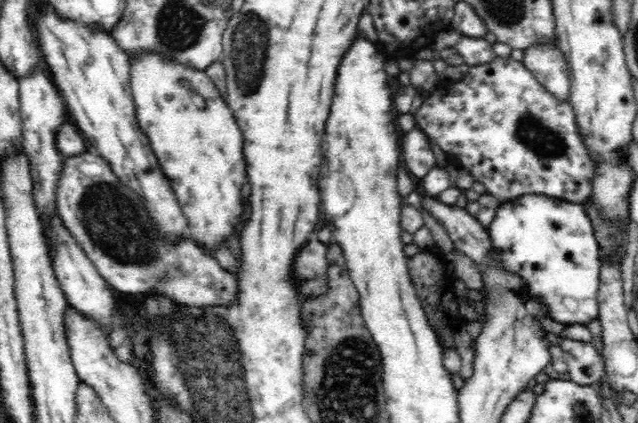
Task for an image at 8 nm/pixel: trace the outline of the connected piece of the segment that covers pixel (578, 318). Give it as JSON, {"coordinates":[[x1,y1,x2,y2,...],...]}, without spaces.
{"coordinates":[[522,195,498,207,488,230,504,271,523,277,524,289,548,306,549,317,585,326,598,319,602,259,591,218,582,204]]}

